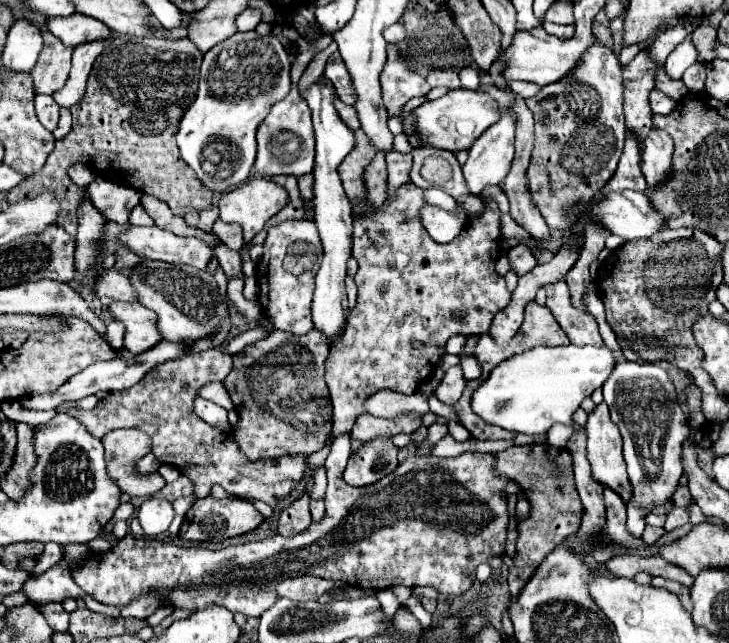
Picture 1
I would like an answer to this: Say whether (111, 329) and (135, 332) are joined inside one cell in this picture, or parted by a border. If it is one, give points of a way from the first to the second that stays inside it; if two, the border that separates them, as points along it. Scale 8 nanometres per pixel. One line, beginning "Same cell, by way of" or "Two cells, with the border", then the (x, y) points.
Two cells, with the border (113, 321), (121, 322), (121, 325), (125, 327), (122, 352)

